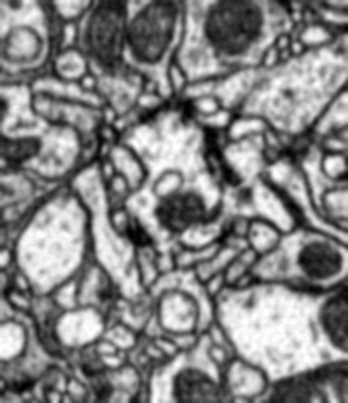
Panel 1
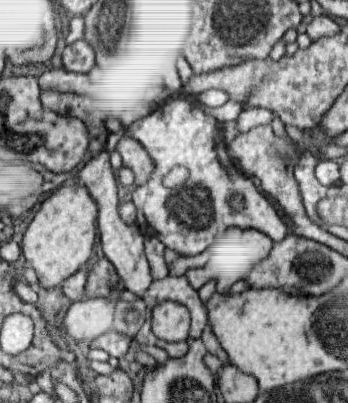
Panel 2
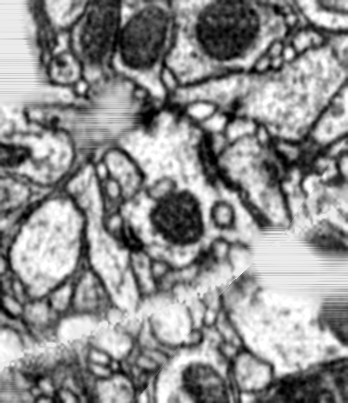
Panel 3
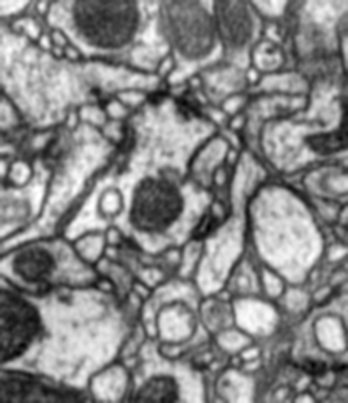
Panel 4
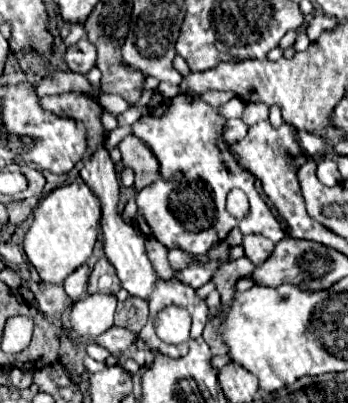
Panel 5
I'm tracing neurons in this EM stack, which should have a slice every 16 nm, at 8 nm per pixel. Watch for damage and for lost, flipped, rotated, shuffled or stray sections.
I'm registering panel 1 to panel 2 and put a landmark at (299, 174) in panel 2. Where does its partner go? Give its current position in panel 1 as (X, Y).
(307, 167)

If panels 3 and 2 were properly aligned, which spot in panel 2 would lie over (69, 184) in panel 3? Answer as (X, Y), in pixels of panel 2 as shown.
(83, 172)

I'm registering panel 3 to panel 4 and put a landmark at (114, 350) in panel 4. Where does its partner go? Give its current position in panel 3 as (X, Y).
(247, 338)

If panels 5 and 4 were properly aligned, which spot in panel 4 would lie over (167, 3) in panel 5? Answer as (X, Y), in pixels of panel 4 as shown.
(180, 3)

